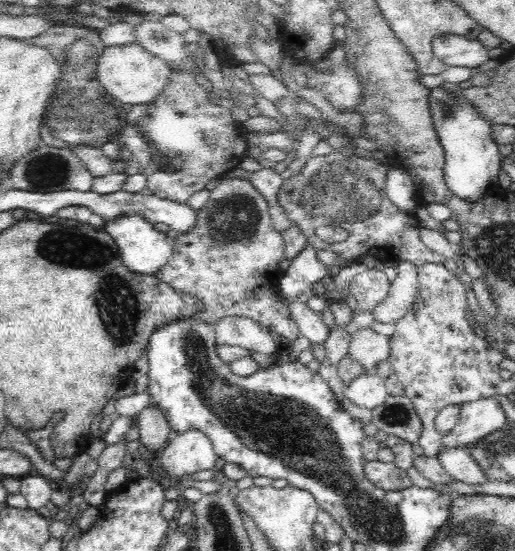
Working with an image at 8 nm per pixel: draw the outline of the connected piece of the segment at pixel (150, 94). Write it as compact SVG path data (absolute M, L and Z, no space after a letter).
M136 43L105 47L98 57L96 72L101 87L119 105L141 105L152 103L162 95L169 83L172 70L166 61L154 56Z

